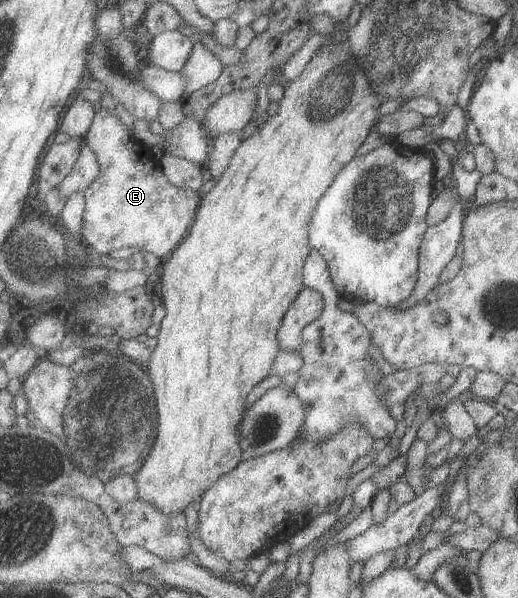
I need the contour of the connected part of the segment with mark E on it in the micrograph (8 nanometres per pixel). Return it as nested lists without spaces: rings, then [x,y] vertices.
[[[79,97],[76,102],[72,104],[69,108],[69,112],[65,115],[63,123],[61,125],[61,131],[66,132],[72,138],[87,138],[90,141],[90,145],[92,145],[92,149],[96,151],[99,155],[100,165],[102,165],[102,175],[88,187],[85,191],[86,197],[86,211],[84,213],[84,239],[85,242],[90,247],[90,252],[98,252],[104,255],[108,255],[110,252],[122,249],[123,247],[134,247],[136,250],[143,250],[144,252],[153,252],[160,259],[166,259],[166,257],[170,257],[173,253],[186,241],[187,236],[191,232],[191,228],[196,223],[198,214],[201,212],[201,205],[204,200],[201,193],[198,190],[190,190],[184,189],[182,187],[178,187],[174,185],[166,171],[164,171],[164,164],[156,155],[154,155],[154,151],[147,144],[144,144],[141,140],[136,138],[132,129],[116,115],[109,108],[102,108],[98,113],[96,112],[96,105],[94,102],[88,101],[88,99],[84,99],[84,97]]]

